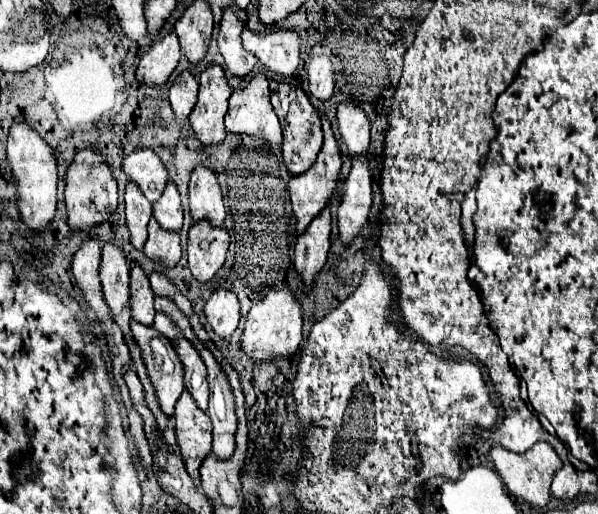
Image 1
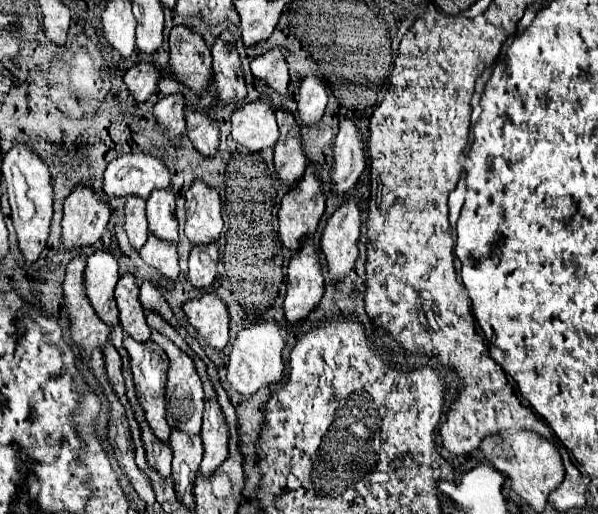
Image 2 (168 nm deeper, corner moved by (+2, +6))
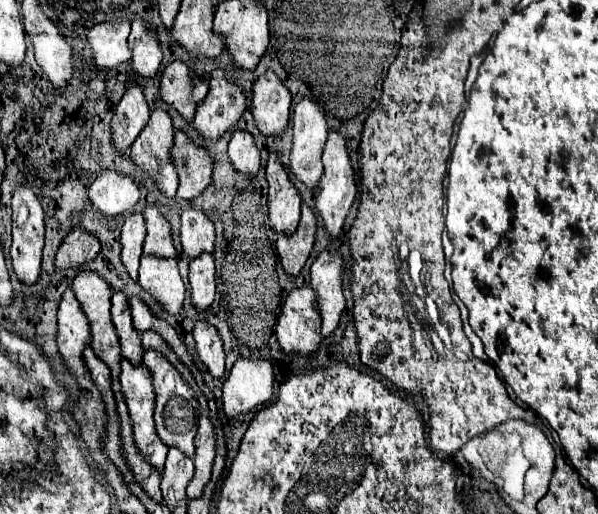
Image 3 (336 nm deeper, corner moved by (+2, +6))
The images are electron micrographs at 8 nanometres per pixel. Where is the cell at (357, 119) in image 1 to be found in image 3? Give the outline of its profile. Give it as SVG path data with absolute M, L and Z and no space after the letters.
M330 132L328 140L326 140L326 148L324 148L324 174L320 180L320 194L316 196L316 210L322 216L324 222L324 230L328 234L330 240L338 240L344 220L348 216L348 210L356 198L356 182L354 182L354 170L352 170L352 162L346 150L346 140L338 134L338 132Z

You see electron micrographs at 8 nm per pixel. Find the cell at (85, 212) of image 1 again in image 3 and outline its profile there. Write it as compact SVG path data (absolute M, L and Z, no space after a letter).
M72 230L56 254L56 268L80 268L82 264L94 260L98 252L100 242L96 236L84 230Z

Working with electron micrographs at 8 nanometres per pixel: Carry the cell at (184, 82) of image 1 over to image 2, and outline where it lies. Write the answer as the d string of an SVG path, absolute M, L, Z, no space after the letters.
M170 94L164 96L162 100L156 102L154 106L154 116L156 122L166 126L168 132L172 136L176 136L176 140L180 140L184 128L186 128L186 120L184 120L184 94Z

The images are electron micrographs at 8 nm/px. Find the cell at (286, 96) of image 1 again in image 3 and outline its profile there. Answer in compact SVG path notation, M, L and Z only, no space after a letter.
M270 152L266 164L266 178L270 184L268 192L268 214L270 214L270 228L276 234L294 234L298 220L300 220L300 196L294 184L290 182L280 156Z

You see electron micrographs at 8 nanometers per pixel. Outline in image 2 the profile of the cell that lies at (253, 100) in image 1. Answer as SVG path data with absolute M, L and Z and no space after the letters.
M258 98L232 112L232 138L250 152L260 152L278 142L278 124L270 98Z

